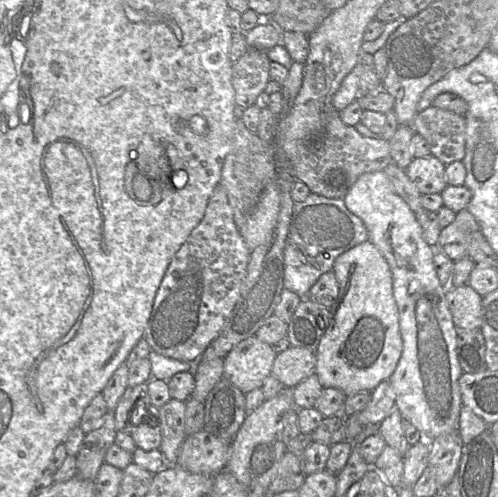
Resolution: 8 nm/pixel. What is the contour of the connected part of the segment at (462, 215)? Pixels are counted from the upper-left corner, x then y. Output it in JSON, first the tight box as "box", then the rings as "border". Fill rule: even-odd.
{"box":[431,209,480,262],"border":[[[464,209],[456,213],[453,222],[441,230],[436,246],[431,247],[455,262],[468,257],[468,246],[472,234],[478,231],[480,226],[475,217]]]}

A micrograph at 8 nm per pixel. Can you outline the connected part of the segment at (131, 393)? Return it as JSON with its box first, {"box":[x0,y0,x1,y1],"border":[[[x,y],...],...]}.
{"box":[114,383,152,434],"border":[[[147,383],[128,386],[114,410],[116,431],[130,434],[136,427],[131,421],[131,416],[136,414],[136,411],[143,414],[145,408],[151,411],[152,407]]]}

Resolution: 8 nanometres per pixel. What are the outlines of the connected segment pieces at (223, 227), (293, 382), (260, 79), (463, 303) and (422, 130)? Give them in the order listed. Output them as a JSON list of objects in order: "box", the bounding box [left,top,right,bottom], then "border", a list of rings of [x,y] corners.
[{"box":[144,183,250,364],"border":[[[219,183],[201,222],[175,253],[156,289],[144,329],[151,349],[195,364],[219,335],[238,301],[250,254],[235,224],[226,190]]]},{"box":[271,346,316,389],"border":[[[290,346],[278,353],[273,363],[271,374],[287,389],[292,389],[302,380],[314,373],[316,354],[311,350]]]},{"box":[232,48,270,109],"border":[[[248,48],[232,65],[232,85],[235,101],[242,109],[253,104],[270,80],[270,63],[267,50]]]},{"box":[446,284,482,329],"border":[[[468,284],[446,290],[446,301],[454,325],[462,329],[480,329],[482,325],[482,296]]]},{"box":[412,105,466,165],"border":[[[431,105],[417,113],[412,127],[428,142],[431,155],[445,165],[464,158],[466,123],[463,115]]]}]

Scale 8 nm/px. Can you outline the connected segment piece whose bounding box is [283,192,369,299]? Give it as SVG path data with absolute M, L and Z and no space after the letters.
M311 193L300 203L294 203L289 232L284 249L284 288L307 298L318 278L332 271L335 259L351 248L368 241L363 221L351 213L343 199L332 199Z

